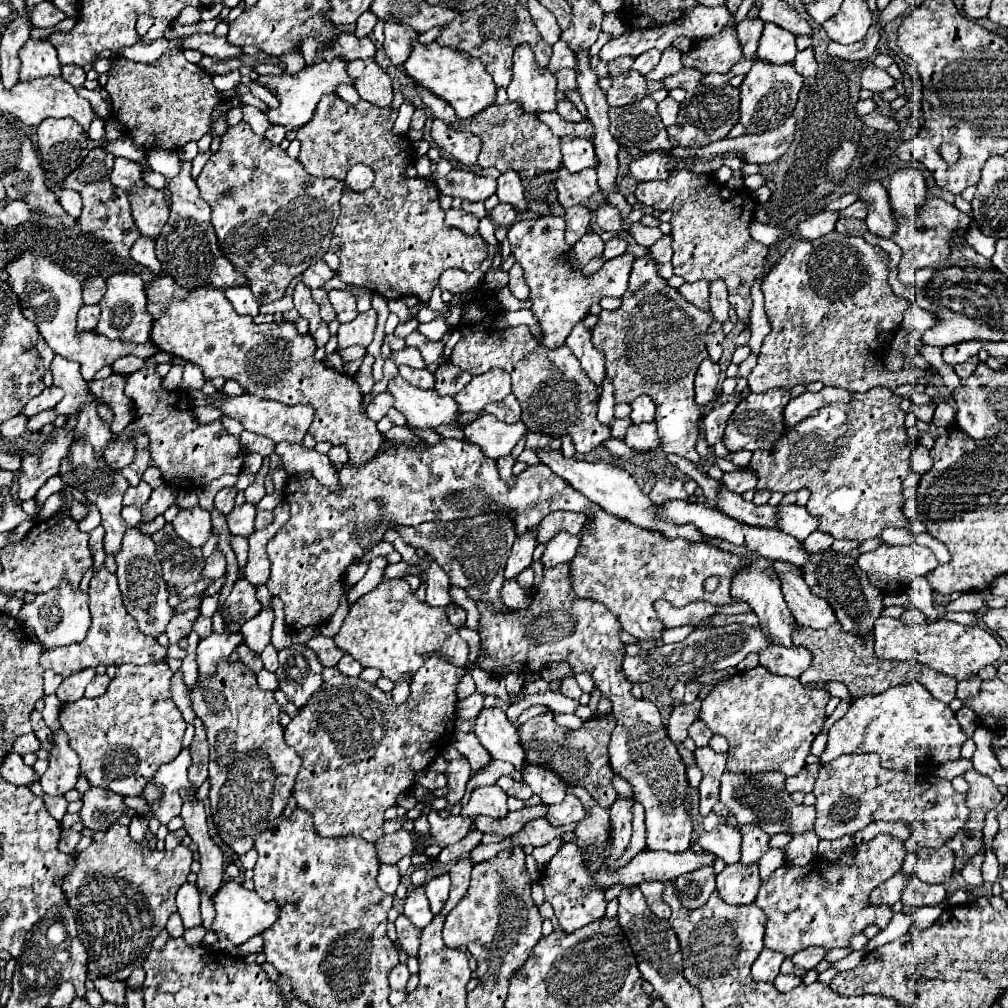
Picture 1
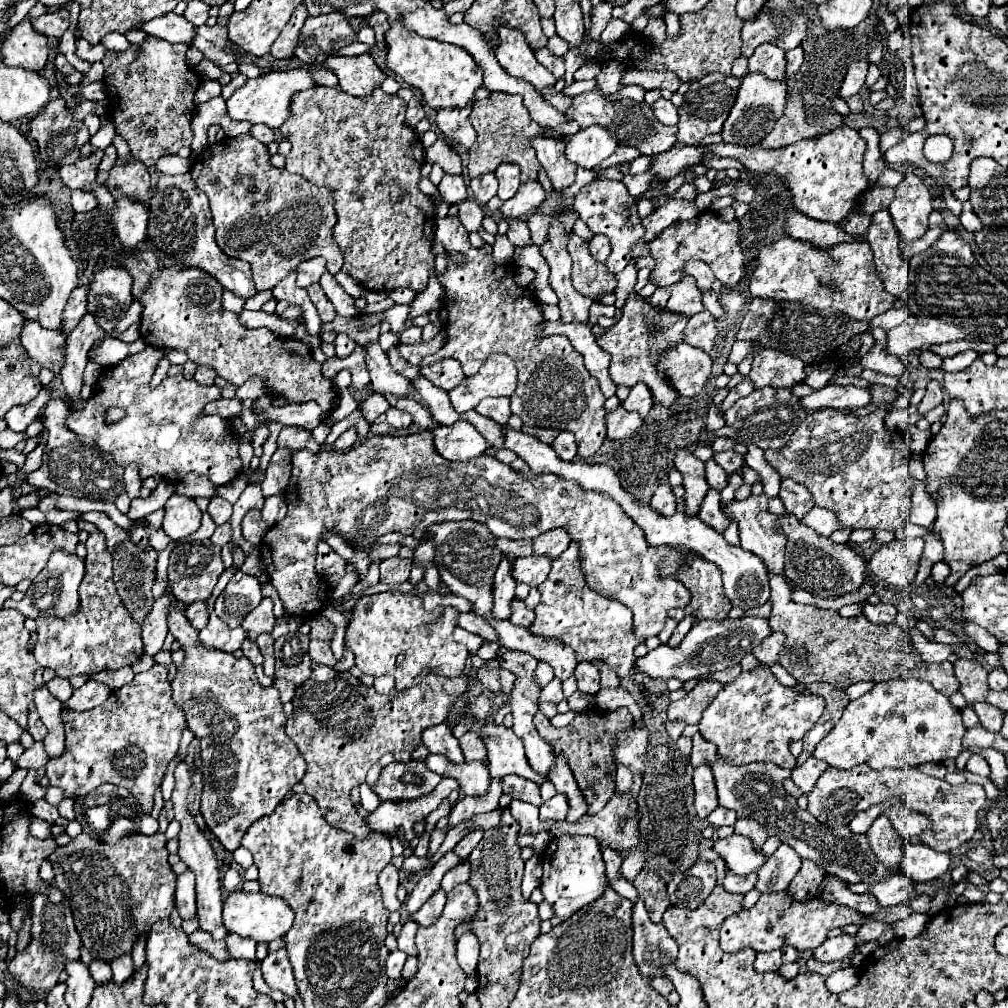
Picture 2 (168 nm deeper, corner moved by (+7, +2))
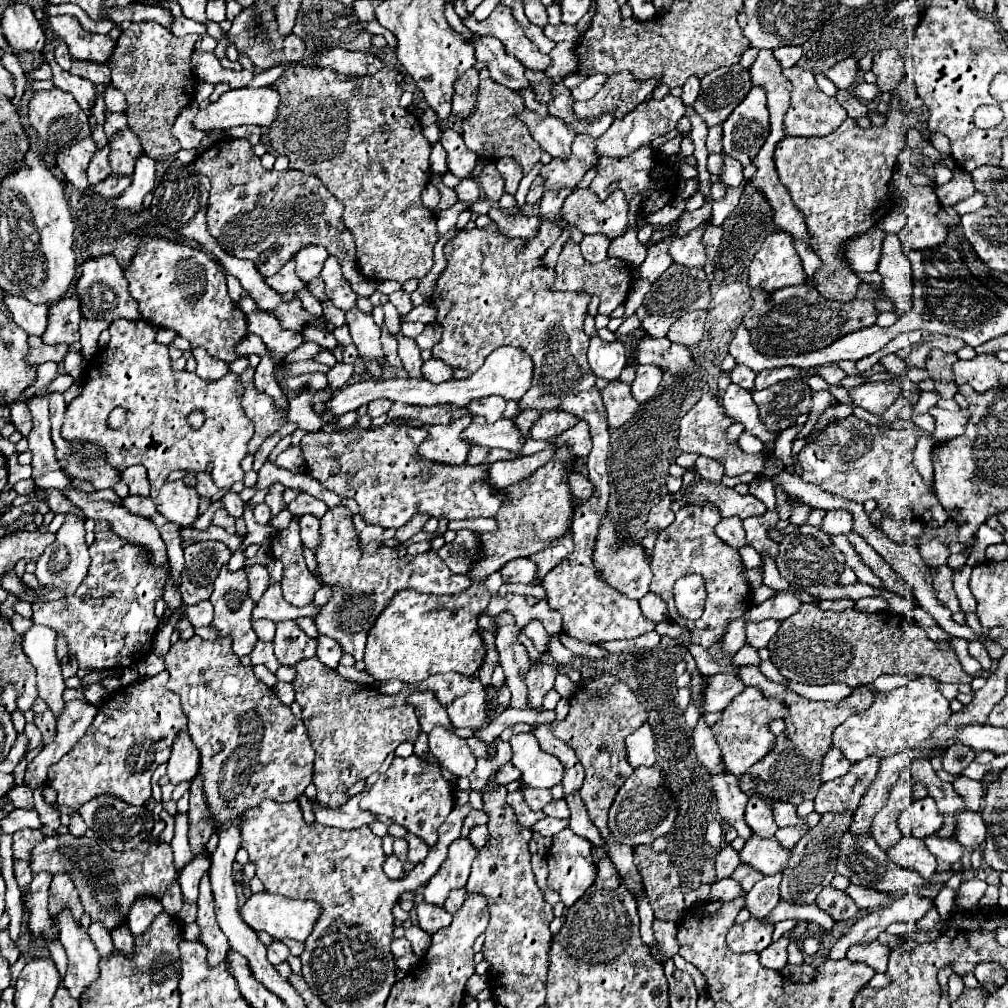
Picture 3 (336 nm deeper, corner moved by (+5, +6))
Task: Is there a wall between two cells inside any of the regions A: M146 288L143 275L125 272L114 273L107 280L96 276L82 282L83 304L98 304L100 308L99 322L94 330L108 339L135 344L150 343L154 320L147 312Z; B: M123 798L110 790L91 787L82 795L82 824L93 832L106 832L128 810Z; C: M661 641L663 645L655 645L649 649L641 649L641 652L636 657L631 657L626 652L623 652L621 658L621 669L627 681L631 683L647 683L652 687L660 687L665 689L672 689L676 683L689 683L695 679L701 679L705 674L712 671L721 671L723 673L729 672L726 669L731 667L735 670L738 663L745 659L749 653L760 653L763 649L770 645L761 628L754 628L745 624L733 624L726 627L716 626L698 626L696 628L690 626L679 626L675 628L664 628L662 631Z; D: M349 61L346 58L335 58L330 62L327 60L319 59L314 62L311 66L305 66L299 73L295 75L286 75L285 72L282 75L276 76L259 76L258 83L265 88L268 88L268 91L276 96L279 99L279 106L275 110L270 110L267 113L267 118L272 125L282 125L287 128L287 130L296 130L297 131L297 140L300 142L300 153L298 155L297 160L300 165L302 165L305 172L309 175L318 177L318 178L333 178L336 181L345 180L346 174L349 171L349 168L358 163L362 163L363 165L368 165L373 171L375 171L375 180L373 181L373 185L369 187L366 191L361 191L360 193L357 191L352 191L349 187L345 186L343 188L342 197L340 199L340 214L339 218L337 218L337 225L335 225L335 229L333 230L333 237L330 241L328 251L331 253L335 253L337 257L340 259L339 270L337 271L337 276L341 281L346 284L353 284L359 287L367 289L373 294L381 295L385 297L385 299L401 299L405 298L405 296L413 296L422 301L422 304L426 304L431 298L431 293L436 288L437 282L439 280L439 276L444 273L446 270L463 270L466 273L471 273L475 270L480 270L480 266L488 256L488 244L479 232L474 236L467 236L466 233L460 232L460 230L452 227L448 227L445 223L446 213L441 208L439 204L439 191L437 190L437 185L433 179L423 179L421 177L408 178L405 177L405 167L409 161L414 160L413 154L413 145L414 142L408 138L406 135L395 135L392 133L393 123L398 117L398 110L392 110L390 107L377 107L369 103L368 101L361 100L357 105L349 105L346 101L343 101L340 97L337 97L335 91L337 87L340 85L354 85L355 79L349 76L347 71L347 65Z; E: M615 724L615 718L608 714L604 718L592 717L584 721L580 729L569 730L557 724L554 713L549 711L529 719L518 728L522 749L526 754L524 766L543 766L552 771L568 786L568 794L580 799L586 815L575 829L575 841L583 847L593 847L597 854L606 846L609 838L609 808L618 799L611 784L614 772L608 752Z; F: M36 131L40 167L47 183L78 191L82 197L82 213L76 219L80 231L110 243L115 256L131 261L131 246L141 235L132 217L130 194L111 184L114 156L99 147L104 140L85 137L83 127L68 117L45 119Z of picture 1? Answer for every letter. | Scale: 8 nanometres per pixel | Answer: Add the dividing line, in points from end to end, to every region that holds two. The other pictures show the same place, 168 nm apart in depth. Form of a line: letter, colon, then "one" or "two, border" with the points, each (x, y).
A: two, border (106, 280), (105, 289), (98, 304)
B: one
C: two, border (694, 628), (682, 641), (663, 644)
D: two, border (334, 94), (326, 94), (316, 104), (310, 119), (296, 130)
E: two, border (568, 786), (582, 786), (601, 806), (608, 808)
F: two, border (98, 147), (94, 147), (61, 184)

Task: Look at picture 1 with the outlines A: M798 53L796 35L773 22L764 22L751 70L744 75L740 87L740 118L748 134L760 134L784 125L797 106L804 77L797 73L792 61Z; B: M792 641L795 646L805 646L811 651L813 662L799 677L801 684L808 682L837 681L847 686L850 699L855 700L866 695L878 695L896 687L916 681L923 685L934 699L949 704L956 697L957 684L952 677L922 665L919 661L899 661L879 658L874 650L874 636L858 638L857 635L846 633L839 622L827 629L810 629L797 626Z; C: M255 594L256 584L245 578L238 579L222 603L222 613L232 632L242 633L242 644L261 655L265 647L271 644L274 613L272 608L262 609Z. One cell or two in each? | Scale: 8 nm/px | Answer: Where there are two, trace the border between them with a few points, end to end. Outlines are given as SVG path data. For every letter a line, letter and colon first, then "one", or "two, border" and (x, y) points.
A: two, border (756, 58), (766, 60), (769, 63), (791, 63)
B: one
C: two, border (262, 610), (259, 610), (249, 618), (239, 628), (240, 631)

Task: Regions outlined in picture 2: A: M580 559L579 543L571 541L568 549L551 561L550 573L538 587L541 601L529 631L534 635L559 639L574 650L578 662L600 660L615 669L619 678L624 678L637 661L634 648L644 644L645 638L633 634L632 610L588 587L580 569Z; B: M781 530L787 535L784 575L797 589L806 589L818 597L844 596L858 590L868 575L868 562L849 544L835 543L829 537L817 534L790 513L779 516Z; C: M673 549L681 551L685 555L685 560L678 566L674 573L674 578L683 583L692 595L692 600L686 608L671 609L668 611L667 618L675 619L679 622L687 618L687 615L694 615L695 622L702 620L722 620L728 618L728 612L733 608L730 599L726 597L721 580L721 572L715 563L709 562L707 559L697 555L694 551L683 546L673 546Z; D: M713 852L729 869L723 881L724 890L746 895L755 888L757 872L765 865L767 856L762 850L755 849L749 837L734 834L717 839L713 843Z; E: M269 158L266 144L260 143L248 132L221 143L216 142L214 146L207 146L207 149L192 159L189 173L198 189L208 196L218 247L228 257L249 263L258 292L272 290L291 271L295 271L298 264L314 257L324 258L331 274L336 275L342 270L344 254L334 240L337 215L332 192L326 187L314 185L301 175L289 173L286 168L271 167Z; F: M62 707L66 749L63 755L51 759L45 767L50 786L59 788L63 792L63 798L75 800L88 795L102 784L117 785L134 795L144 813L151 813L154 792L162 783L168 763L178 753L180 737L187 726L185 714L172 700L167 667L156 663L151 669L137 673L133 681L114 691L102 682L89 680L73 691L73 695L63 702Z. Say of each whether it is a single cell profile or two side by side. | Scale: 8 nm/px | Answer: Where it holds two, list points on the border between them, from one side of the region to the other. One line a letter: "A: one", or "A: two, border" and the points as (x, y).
A: one
B: one
C: one
D: two, border (728, 870), (741, 875), (750, 872), (756, 873)
E: one
F: two, border (112, 691), (98, 706), (81, 711), (63, 710)

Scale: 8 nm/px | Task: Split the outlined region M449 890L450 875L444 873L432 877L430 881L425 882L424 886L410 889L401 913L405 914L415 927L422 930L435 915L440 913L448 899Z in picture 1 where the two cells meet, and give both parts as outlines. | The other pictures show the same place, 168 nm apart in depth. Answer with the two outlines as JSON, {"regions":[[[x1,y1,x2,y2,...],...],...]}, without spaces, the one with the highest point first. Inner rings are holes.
{"regions":[[[444,873,436,877,432,877,430,881,424,884,426,897,429,902,433,916,440,913,443,904,447,901,450,890,450,875]],[[424,886,412,887,404,902,401,913,405,914,418,929,422,930,433,919]]]}

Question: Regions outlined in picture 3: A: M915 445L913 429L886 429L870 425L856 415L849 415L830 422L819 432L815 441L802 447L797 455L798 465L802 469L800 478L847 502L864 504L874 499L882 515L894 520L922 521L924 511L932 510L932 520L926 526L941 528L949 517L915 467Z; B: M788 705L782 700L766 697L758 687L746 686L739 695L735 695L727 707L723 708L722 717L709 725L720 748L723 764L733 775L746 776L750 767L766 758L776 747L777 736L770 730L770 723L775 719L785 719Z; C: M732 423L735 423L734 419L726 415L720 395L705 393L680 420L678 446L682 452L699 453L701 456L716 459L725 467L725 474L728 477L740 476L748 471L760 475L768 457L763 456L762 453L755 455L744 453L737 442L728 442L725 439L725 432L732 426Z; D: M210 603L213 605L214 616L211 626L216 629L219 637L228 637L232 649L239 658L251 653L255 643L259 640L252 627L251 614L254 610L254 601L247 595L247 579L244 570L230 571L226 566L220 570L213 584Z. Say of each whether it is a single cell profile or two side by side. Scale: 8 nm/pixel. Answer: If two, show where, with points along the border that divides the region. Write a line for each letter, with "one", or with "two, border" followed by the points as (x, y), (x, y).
A: one
B: one
C: one
D: one

